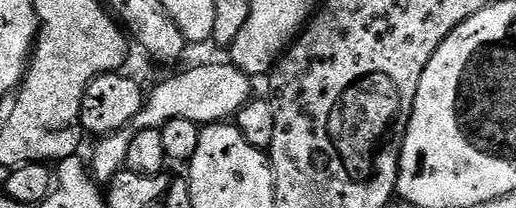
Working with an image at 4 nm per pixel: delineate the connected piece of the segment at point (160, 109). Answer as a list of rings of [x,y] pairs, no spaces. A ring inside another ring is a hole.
[[[230,61],[204,63],[201,67],[192,67],[181,75],[172,75],[169,79],[162,80],[153,91],[147,92],[143,109],[129,126],[112,135],[105,135],[97,142],[100,144],[93,149],[92,159],[90,158],[92,178],[97,184],[107,185],[119,171],[125,170],[126,152],[138,131],[161,128],[175,119],[194,121],[201,125],[231,120],[253,98],[252,83],[253,80]]]

